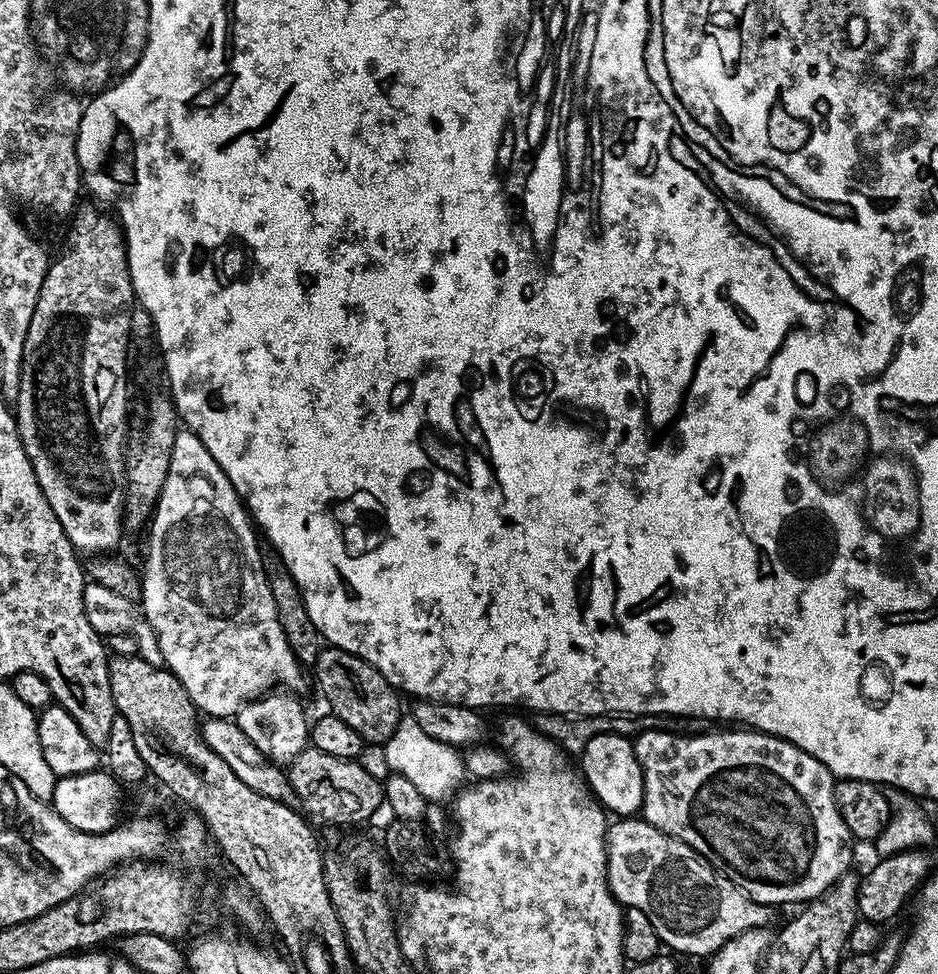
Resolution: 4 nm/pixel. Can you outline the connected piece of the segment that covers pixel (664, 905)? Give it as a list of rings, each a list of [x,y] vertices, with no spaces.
[[[616,818],[609,823],[606,842],[606,874],[608,889],[624,908],[637,908],[650,918],[661,945],[673,953],[685,952],[688,956],[711,957],[736,935],[751,928],[763,928],[769,922],[769,905],[754,902],[746,893],[717,872],[707,860],[696,853],[686,842],[650,826],[642,818]]]

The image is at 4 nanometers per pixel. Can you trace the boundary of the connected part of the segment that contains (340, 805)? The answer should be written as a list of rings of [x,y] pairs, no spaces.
[[[309,746],[287,765],[286,773],[292,784],[293,797],[297,801],[300,799],[299,807],[309,817],[321,816],[328,824],[360,824],[370,819],[385,803],[383,783],[366,774],[357,759],[333,758]]]

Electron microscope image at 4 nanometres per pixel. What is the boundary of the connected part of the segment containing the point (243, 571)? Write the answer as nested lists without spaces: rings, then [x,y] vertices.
[[[177,431],[174,446],[170,450],[170,466],[166,470],[166,482],[160,491],[159,500],[156,501],[147,532],[148,557],[145,558],[144,570],[142,569],[143,588],[140,596],[142,611],[158,638],[158,646],[162,650],[162,658],[164,659],[163,667],[167,668],[169,672],[173,672],[178,678],[178,682],[182,682],[186,694],[192,699],[192,704],[197,710],[205,717],[226,716],[232,718],[244,703],[256,699],[257,696],[265,695],[277,686],[283,686],[288,690],[297,690],[296,688],[303,686],[305,669],[298,662],[294,650],[290,650],[290,642],[286,642],[286,634],[282,634],[282,622],[278,622],[278,610],[274,610],[274,594],[270,594],[270,586],[266,582],[266,574],[262,570],[261,545],[256,544],[257,533],[254,531],[250,513],[244,501],[240,499],[240,495],[234,490],[230,478],[226,478],[222,466],[218,466],[218,462],[214,462],[210,450],[206,450],[206,446],[202,446],[202,442],[192,432]]]

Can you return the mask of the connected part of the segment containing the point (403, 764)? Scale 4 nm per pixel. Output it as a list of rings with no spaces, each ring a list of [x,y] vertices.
[[[401,719],[398,730],[394,730],[384,748],[391,771],[414,782],[414,786],[424,795],[425,801],[447,801],[465,783],[466,773],[461,753],[448,744],[430,738],[430,734],[424,733],[422,726],[418,726],[414,719]]]

